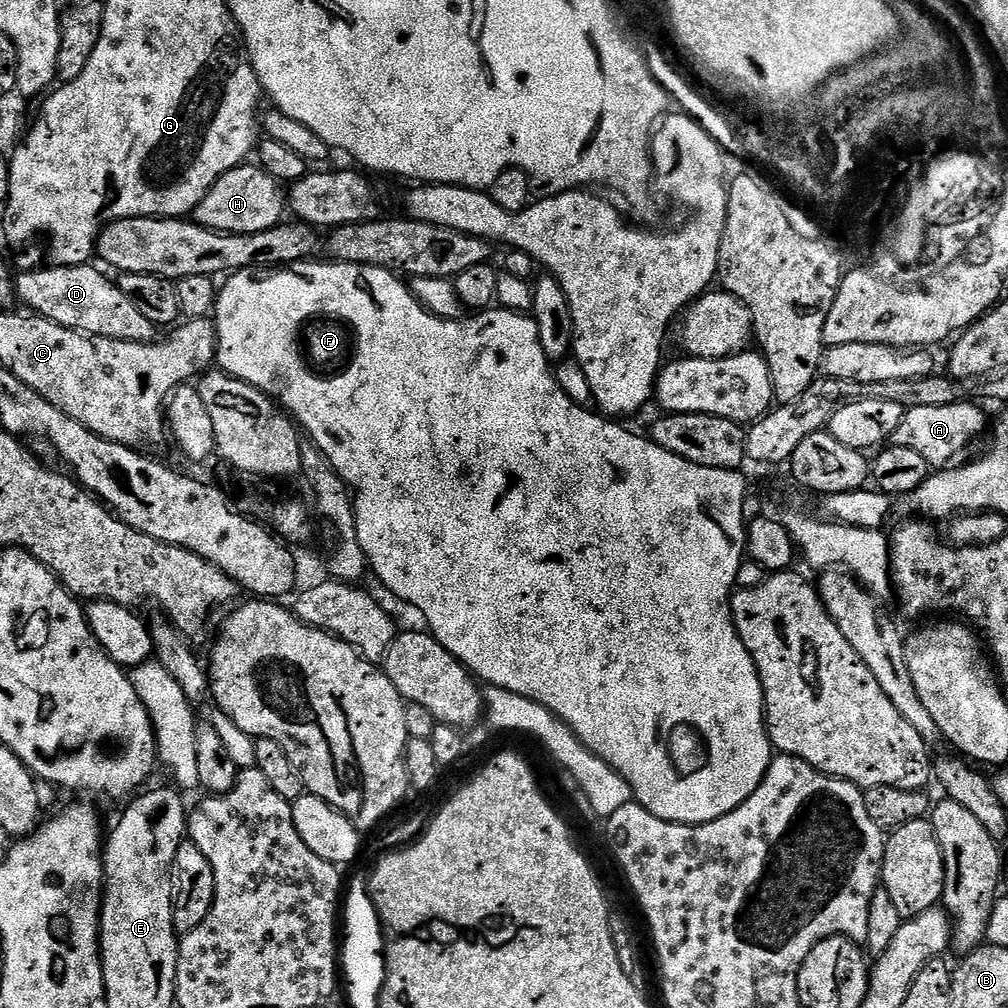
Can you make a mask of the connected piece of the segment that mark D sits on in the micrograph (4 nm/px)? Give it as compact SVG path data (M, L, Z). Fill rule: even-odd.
M80 265L78 267L47 266L40 270L30 270L20 273L15 277L17 299L30 308L33 313L46 317L53 324L64 328L84 332L90 336L106 337L111 340L136 341L139 344L153 343L158 336L157 325L148 318L143 317L142 312L134 306L134 302L123 294L119 283L110 280L93 265Z

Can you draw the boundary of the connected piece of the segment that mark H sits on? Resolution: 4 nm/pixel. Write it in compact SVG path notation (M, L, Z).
M245 162L240 167L222 174L218 182L206 194L204 201L196 208L194 219L197 224L204 228L209 228L215 232L225 232L226 234L258 234L276 227L286 216L286 192L280 181L274 179L264 168L252 162Z

